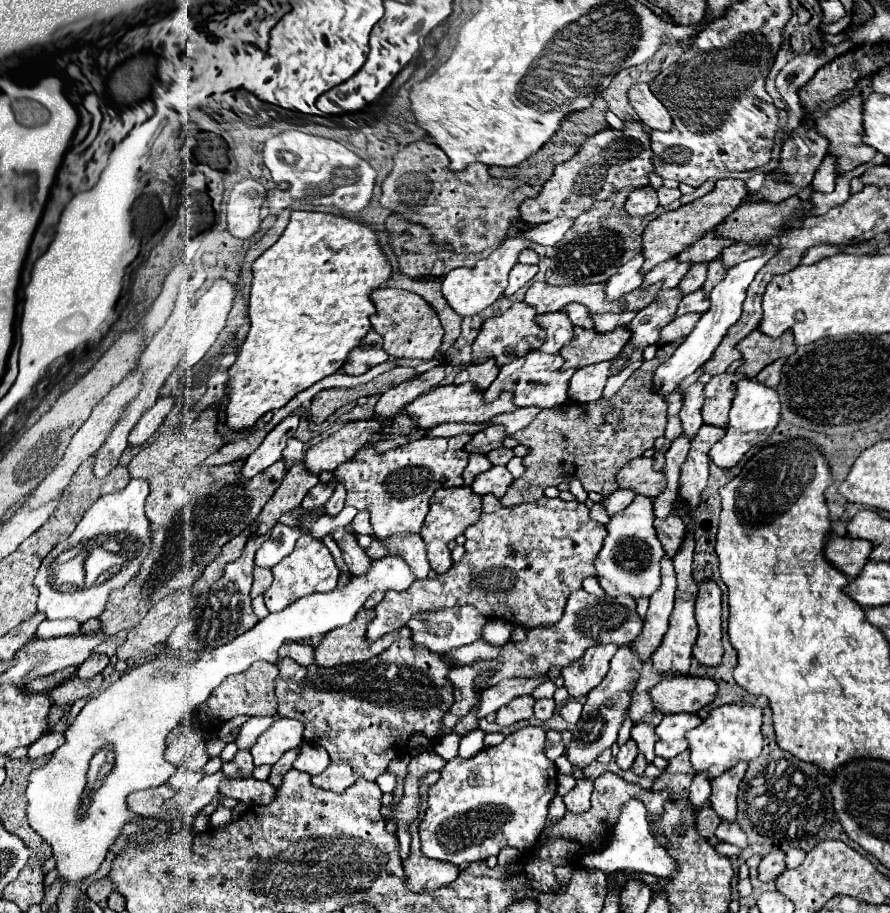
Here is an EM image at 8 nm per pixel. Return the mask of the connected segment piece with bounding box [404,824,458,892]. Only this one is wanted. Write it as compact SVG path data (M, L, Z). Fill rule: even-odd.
M416 824L410 828L410 836L412 836L412 848L410 848L410 858L404 860L404 872L408 878L406 886L412 892L436 890L458 878L458 868L454 864L440 862L440 860L428 860L426 856L422 856Z

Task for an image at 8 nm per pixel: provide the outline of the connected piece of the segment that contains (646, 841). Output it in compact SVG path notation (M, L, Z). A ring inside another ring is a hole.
M630 800L622 806L622 814L618 824L614 826L610 838L604 842L602 848L590 852L584 856L582 866L588 870L602 870L606 874L616 872L616 870L634 870L634 872L646 872L654 876L672 876L672 872L680 870L680 864L676 858L666 852L666 848L660 848L652 834L648 832L648 822L646 822L646 808L638 800Z

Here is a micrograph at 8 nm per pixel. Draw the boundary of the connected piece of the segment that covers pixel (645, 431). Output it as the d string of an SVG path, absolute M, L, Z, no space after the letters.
M680 340L658 346L656 356L644 362L616 392L614 404L606 398L600 398L586 406L574 404L568 410L542 410L526 428L512 434L512 438L516 438L520 444L530 448L530 454L523 458L526 472L521 478L512 482L500 502L504 506L512 506L512 504L538 500L544 496L544 490L548 486L558 486L560 482L564 482L564 474L582 480L586 492L598 492L602 496L610 496L614 490L618 490L614 478L616 472L628 460L640 458L648 448L652 448L658 436L664 436L664 428L668 422L666 418L668 404L652 396L650 380L652 380L652 372L672 356L678 344Z

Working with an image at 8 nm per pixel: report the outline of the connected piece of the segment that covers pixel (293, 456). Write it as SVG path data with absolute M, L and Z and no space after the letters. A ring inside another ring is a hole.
M290 438L286 444L288 446L286 446L282 458L286 462L286 468L292 468L294 462L302 462L304 460L304 442L300 442L298 438Z

